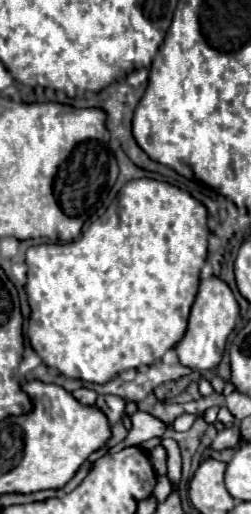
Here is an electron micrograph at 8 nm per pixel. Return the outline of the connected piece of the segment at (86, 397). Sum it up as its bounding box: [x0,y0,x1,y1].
[73,387,97,405]

